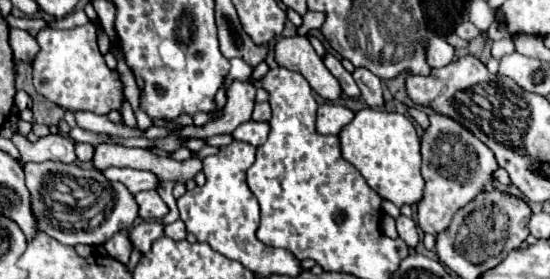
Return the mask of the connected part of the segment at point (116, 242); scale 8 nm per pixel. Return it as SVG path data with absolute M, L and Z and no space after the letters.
M114 233L114 237L110 237L110 241L106 241L106 245L102 245L106 249L106 253L110 257L114 257L120 263L128 263L128 257L132 253L132 245L128 241L128 237L124 233Z

